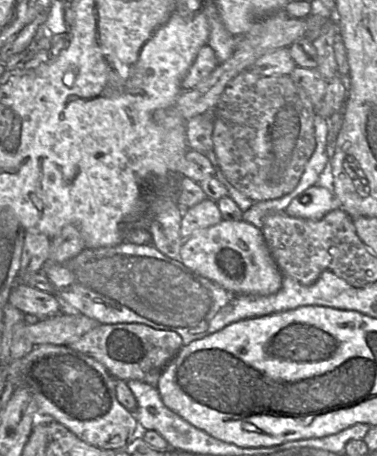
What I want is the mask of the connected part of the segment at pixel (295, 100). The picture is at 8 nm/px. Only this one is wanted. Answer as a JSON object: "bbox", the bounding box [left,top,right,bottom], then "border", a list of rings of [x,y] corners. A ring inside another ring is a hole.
{"bbox":[212,70,315,202],"border":[[[244,70],[225,87],[214,111],[212,151],[228,182],[253,202],[279,199],[300,181],[315,147],[315,107],[290,75],[261,76]]]}

